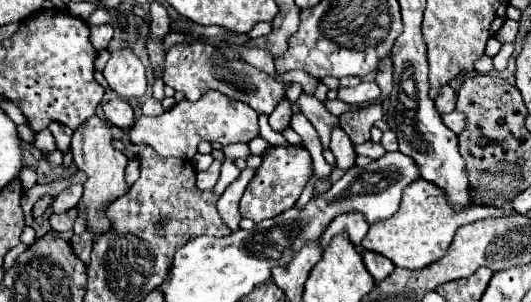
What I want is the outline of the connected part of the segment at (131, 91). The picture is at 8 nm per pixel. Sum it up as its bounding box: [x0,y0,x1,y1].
[103,49,147,99]

